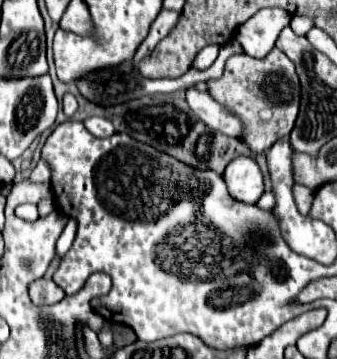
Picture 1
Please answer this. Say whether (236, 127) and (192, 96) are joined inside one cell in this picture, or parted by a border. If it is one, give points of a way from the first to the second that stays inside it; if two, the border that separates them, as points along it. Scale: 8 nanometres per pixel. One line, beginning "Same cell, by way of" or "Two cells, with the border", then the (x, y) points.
Same cell, by way of (215, 114)

